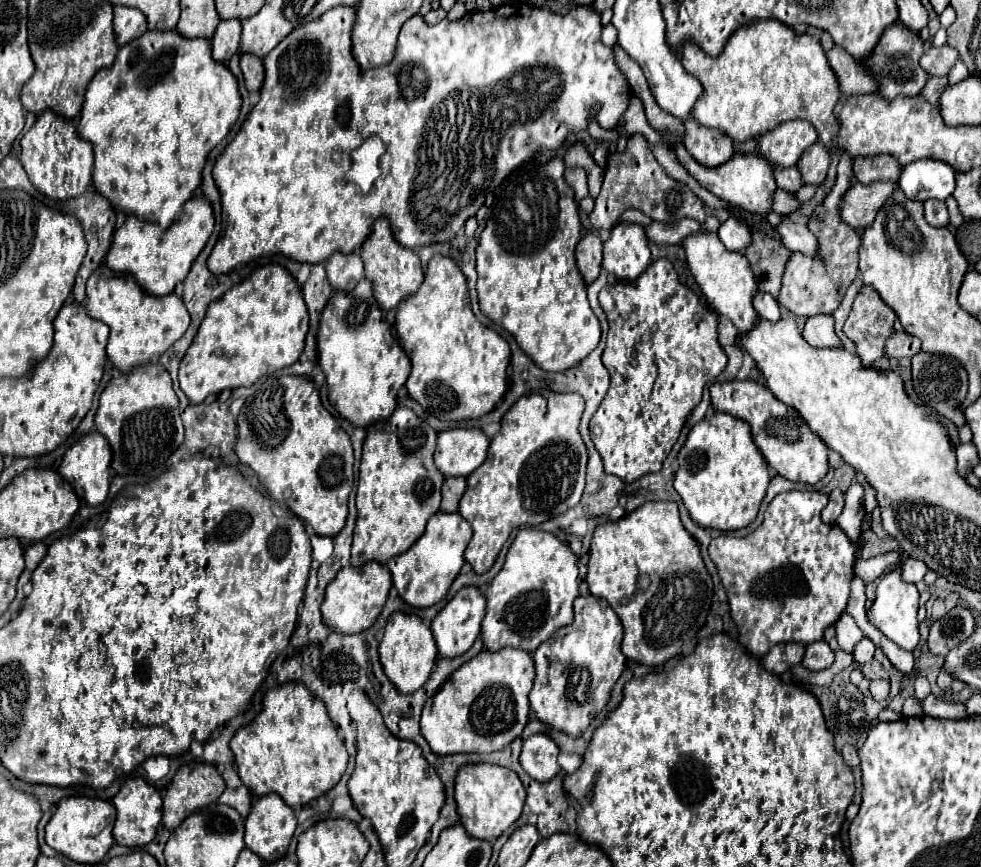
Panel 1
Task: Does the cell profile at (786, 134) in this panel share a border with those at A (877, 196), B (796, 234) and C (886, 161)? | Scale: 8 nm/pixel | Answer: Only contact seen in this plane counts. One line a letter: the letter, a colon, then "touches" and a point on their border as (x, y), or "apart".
A: apart
B: apart
C: apart

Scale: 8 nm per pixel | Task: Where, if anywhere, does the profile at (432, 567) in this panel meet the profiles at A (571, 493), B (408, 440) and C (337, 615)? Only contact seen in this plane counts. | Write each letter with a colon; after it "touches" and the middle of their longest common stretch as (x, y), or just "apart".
A: touches (471, 534)
B: touches (417, 540)
C: touches (390, 573)

